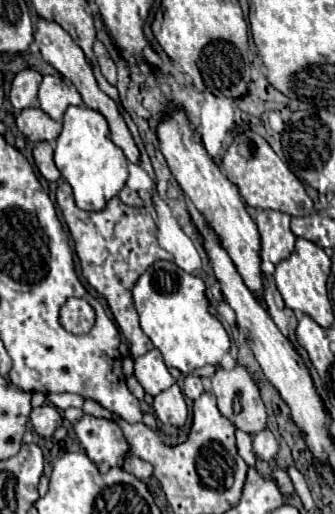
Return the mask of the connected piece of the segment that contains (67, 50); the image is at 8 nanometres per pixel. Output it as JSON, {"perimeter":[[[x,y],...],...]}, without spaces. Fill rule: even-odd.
{"perimeter":[[[38,18],[38,20],[36,20],[34,40],[36,40],[36,44],[40,46],[42,58],[44,58],[48,64],[52,64],[66,80],[70,80],[70,82],[76,86],[76,90],[80,92],[84,104],[86,104],[88,108],[100,112],[100,114],[106,118],[108,128],[110,128],[112,142],[124,150],[124,154],[126,154],[126,158],[128,158],[130,162],[138,162],[140,152],[138,152],[138,148],[136,148],[136,144],[134,144],[134,140],[132,140],[132,136],[130,136],[130,130],[128,130],[122,114],[118,112],[116,102],[98,88],[98,84],[96,84],[96,80],[94,80],[94,74],[92,74],[92,68],[90,68],[84,52],[80,50],[80,46],[76,46],[76,42],[70,38],[70,34],[64,32],[56,22],[48,22],[48,20],[44,20],[44,18]]]}

